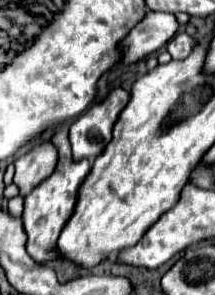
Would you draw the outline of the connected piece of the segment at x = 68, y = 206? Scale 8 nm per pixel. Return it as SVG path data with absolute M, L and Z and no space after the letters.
M60 126L54 134L52 134L52 144L58 148L58 164L54 168L54 172L40 182L32 192L26 194L24 198L24 212L22 212L22 222L24 222L24 232L28 234L28 242L26 242L26 250L28 254L36 260L36 262L50 262L60 258L58 250L56 250L56 242L58 236L62 232L62 228L66 226L68 218L74 212L76 200L78 200L78 188L84 182L84 178L90 172L90 162L82 160L82 162L74 162L72 154L70 154L70 142L68 142L68 130L66 126Z

